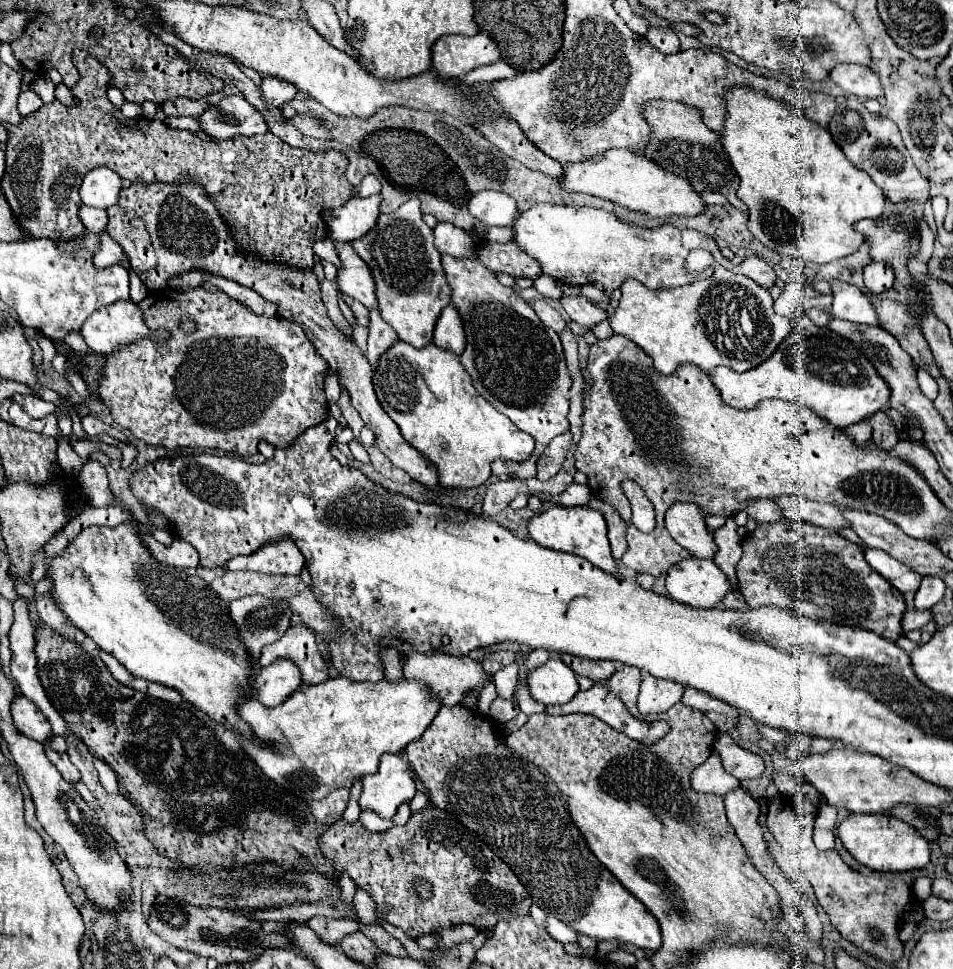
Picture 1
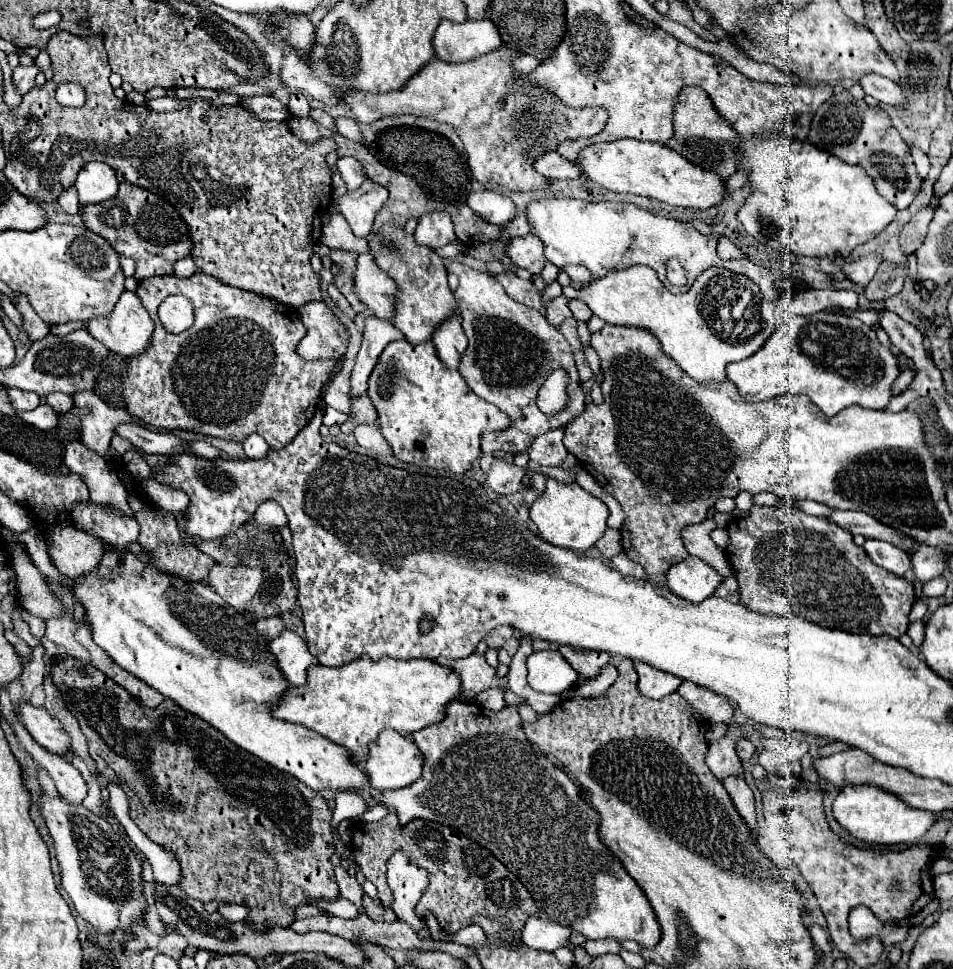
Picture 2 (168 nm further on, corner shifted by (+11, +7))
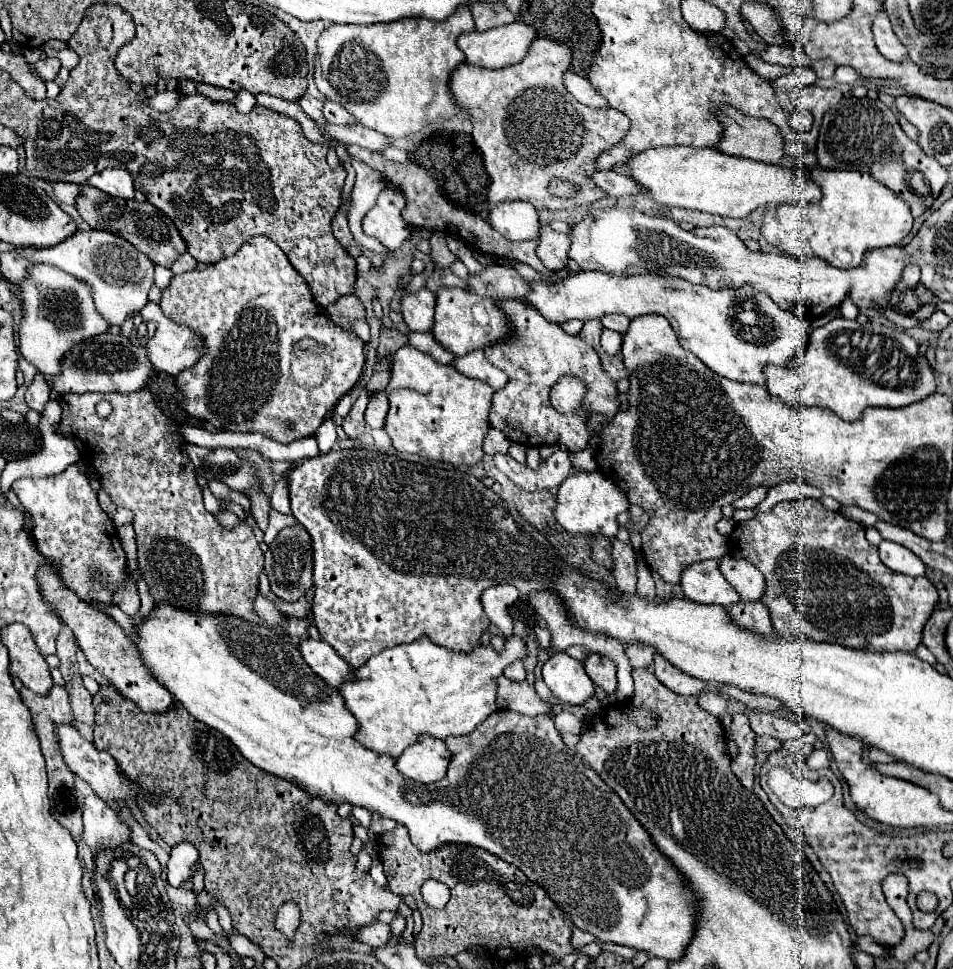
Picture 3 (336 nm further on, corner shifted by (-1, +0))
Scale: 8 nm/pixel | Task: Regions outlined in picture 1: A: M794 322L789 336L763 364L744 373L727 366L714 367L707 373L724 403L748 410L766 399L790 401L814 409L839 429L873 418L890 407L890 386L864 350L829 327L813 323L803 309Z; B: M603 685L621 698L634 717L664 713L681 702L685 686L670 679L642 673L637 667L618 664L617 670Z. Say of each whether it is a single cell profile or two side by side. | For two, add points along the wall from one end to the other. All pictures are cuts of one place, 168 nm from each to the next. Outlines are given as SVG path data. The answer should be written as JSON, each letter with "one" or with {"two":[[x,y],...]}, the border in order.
{"A":"one","B":{"two":[[643,673],[636,699],[639,711]]}}

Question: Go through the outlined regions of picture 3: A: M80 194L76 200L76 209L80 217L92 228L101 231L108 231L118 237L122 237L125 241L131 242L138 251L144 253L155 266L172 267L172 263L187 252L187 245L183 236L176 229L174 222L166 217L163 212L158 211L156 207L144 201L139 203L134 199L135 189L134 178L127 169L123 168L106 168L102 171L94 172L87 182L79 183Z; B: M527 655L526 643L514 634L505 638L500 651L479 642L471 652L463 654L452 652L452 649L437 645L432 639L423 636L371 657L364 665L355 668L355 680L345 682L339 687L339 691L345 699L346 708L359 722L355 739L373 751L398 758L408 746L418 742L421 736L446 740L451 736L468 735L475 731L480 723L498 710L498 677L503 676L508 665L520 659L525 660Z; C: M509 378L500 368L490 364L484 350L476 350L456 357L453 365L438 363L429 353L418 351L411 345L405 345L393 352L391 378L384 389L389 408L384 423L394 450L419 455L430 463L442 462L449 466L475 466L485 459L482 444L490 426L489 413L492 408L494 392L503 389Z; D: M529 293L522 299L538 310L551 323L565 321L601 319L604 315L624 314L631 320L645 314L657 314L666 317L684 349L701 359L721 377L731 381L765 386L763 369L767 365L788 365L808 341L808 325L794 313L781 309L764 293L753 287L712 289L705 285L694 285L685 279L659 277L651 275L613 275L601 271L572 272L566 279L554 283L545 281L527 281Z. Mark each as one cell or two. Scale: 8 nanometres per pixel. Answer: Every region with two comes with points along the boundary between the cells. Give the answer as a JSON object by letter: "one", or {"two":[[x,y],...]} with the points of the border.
{"A":{"two":[[86,182],[110,195],[121,198],[133,198]]},"B":"one","C":{"two":[[453,365],[464,375],[486,382],[495,391]]},"D":"one"}

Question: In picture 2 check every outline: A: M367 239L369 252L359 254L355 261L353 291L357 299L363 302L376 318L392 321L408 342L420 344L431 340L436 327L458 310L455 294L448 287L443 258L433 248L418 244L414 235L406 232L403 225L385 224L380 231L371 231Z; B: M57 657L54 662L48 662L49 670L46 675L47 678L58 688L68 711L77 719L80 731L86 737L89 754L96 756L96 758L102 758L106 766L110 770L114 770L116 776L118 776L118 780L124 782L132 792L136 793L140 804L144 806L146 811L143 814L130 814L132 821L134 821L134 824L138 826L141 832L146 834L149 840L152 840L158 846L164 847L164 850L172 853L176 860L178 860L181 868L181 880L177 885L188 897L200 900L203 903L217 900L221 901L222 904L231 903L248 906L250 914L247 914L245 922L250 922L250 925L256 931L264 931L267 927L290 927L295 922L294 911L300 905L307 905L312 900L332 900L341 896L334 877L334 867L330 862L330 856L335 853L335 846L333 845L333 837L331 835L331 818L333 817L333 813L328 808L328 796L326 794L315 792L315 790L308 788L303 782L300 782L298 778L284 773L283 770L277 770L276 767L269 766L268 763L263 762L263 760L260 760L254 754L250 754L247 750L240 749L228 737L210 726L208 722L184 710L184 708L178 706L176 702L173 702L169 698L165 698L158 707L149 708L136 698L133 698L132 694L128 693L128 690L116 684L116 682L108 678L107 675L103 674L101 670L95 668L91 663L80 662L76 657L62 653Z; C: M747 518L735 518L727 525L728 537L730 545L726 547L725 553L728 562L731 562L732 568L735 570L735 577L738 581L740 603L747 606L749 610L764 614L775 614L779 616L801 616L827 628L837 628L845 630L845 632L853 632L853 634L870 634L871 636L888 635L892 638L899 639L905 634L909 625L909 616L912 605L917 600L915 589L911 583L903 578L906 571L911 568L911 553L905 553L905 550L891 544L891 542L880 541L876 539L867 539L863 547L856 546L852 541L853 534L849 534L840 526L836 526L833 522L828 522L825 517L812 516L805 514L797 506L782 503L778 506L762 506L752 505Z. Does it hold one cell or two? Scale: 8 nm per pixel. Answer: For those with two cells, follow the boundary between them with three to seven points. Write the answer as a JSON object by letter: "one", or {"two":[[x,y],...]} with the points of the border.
{"A":{"two":[[368,253],[372,255],[375,263],[395,283],[390,319]]},"B":"one","C":{"two":[[863,547],[862,549],[865,553],[877,565],[902,577]]}}

